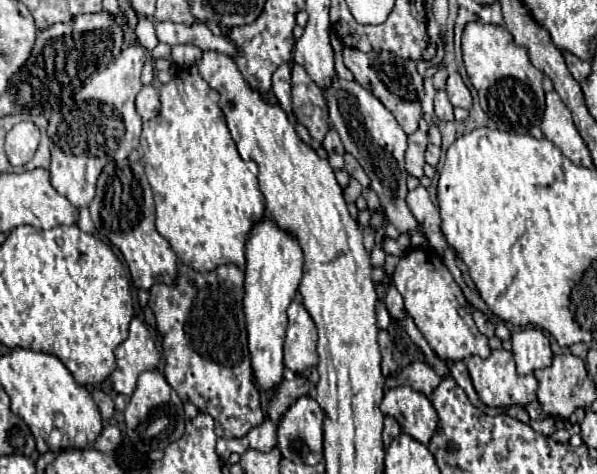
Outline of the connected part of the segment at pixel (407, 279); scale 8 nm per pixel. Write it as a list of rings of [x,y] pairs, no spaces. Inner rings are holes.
[[[413,248],[409,250],[397,264],[393,272],[393,282],[403,296],[405,310],[413,318],[415,326],[431,346],[431,350],[441,360],[467,360],[469,356],[477,354],[481,358],[487,358],[491,354],[491,348],[487,344],[487,338],[477,330],[473,322],[473,308],[465,300],[463,290],[449,274],[447,266],[443,264],[441,256],[435,250],[421,250]]]

